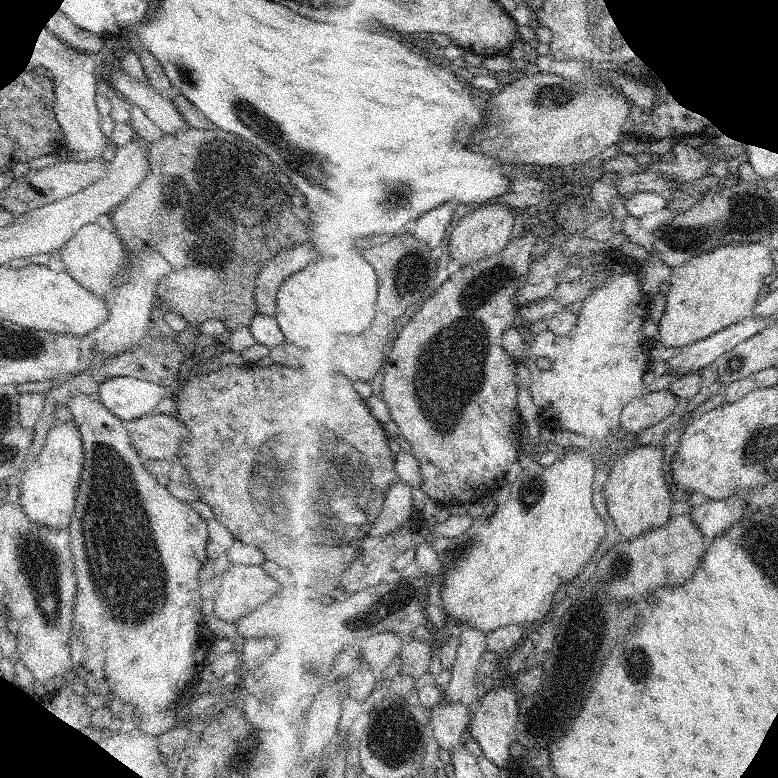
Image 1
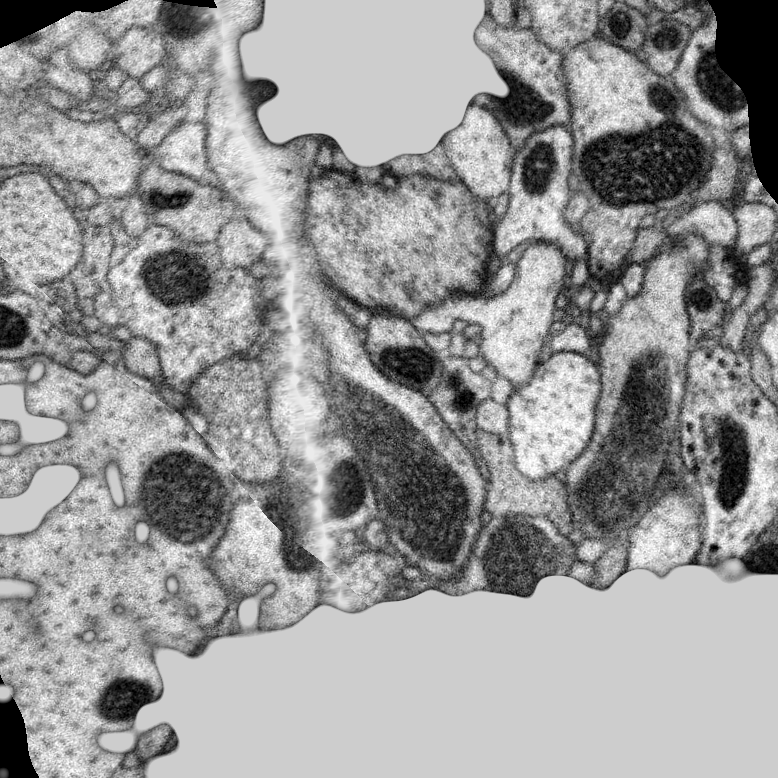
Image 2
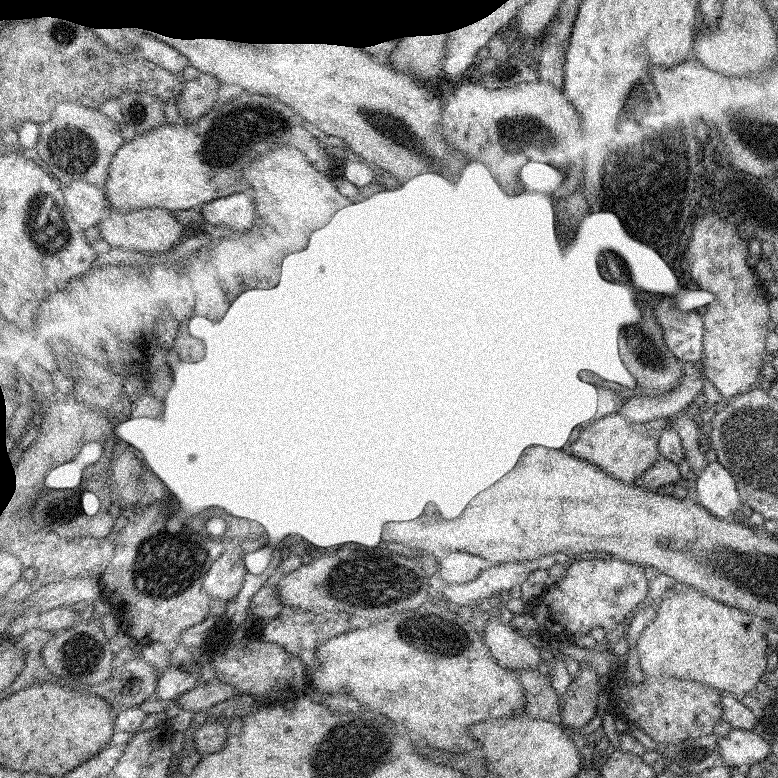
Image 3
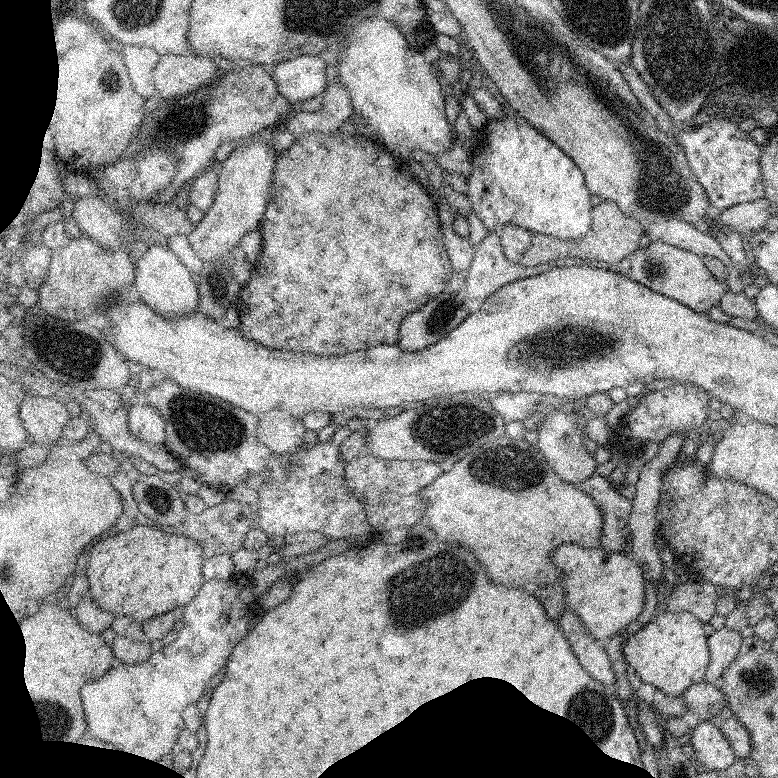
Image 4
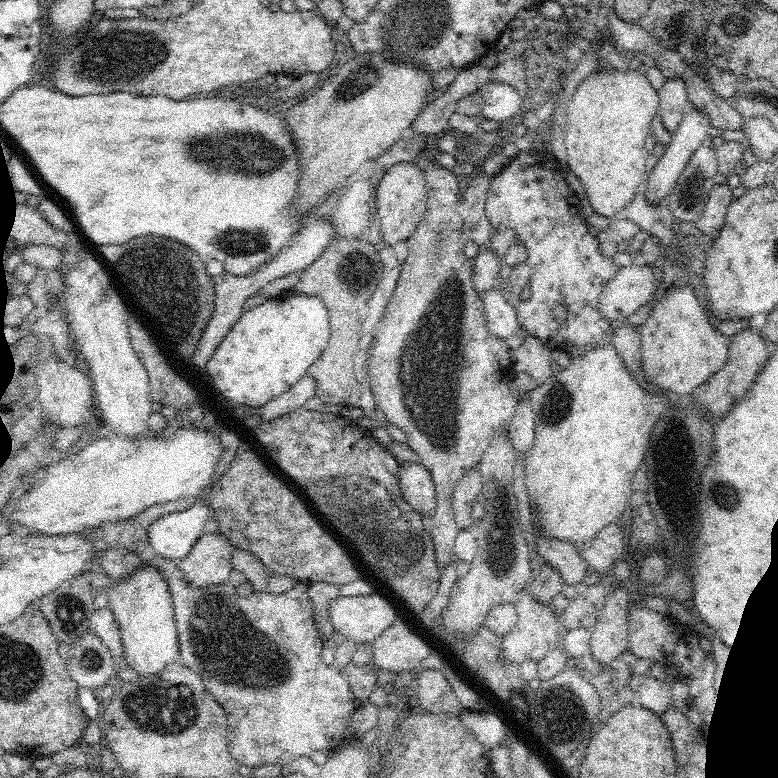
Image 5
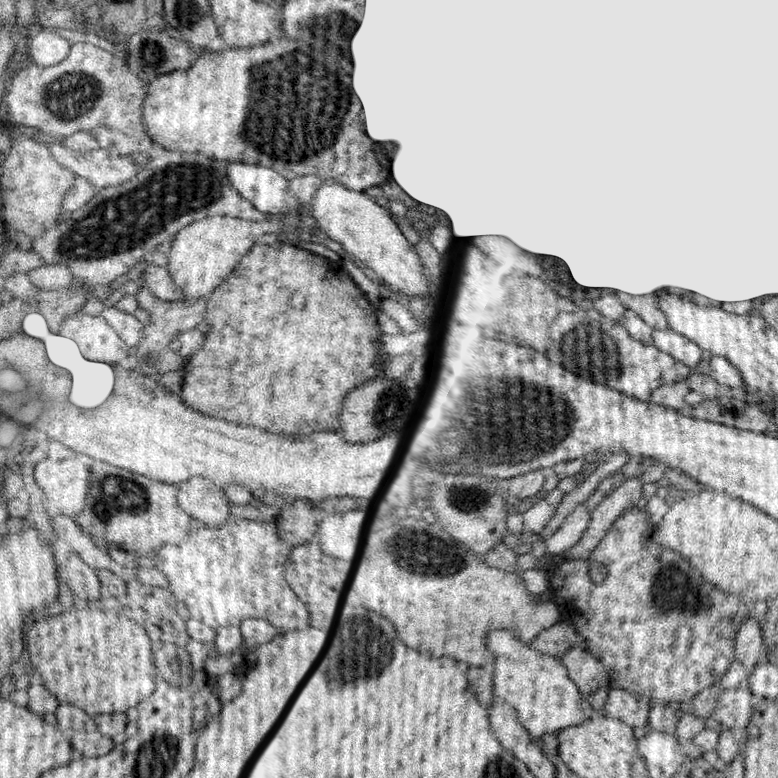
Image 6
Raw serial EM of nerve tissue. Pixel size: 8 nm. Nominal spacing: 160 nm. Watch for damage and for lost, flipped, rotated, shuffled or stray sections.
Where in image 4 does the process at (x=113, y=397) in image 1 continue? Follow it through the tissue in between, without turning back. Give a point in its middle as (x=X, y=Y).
(x=303, y=77)

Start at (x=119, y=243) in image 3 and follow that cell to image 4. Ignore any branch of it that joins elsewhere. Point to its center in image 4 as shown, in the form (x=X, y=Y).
(x=175, y=76)

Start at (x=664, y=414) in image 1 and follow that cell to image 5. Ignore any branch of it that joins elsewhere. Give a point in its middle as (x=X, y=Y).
(x=633, y=286)

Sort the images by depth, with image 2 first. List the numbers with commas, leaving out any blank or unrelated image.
2, 6, 4, 3, 5, 1

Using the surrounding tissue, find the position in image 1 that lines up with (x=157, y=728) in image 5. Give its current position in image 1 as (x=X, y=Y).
(x=17, y=568)

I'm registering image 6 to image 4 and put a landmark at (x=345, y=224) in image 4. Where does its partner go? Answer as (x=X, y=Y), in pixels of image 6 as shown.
(x=292, y=308)

